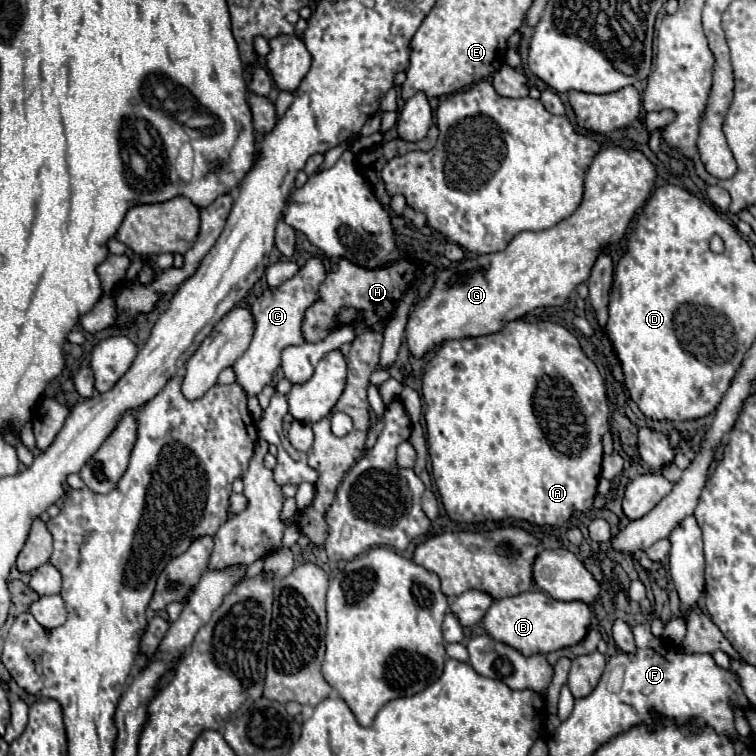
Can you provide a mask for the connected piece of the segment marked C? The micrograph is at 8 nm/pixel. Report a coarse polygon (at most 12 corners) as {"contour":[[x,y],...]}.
{"contour":[[309,259],[295,277],[251,305],[255,331],[233,363],[255,397],[281,351],[303,345],[305,311],[319,301],[325,267]]}

